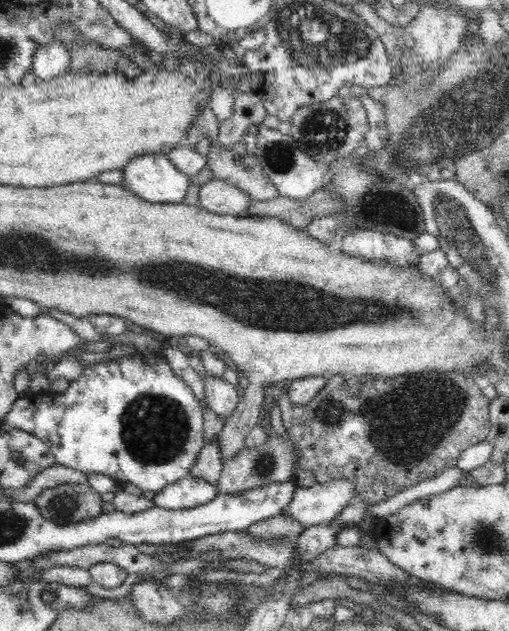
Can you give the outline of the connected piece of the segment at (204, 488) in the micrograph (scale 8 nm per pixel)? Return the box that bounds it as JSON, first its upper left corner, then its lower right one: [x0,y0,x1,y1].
[153,476,219,510]

